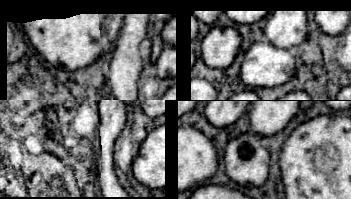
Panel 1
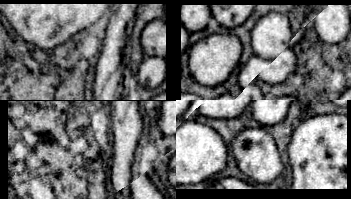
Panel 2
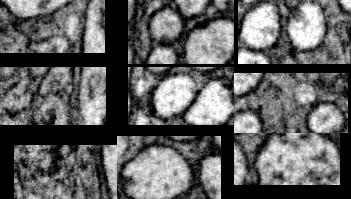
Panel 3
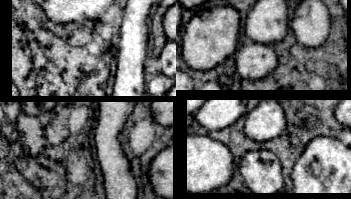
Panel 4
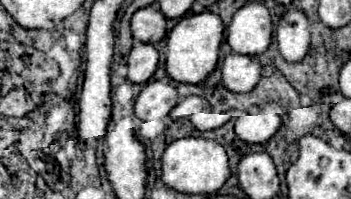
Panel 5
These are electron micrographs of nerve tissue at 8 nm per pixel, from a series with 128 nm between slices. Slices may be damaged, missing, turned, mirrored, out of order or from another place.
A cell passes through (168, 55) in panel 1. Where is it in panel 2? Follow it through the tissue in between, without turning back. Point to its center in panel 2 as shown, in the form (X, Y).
(153, 70)

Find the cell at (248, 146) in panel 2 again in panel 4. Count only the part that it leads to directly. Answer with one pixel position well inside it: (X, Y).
(262, 171)

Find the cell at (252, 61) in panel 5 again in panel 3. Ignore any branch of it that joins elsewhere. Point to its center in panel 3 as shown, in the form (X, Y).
(241, 77)

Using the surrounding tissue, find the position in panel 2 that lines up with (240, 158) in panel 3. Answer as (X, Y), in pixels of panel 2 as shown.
(280, 154)

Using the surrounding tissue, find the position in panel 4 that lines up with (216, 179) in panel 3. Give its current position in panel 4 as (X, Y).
(247, 167)

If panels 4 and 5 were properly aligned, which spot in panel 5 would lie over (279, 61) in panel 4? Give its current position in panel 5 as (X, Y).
(258, 70)

